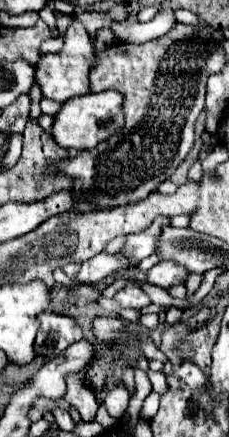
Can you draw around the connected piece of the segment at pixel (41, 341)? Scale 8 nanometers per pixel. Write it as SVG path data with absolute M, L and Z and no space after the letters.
M53 311L41 313L37 317L41 327L35 339L35 355L41 361L51 361L65 353L65 349L83 339L83 333L73 317L57 315Z

